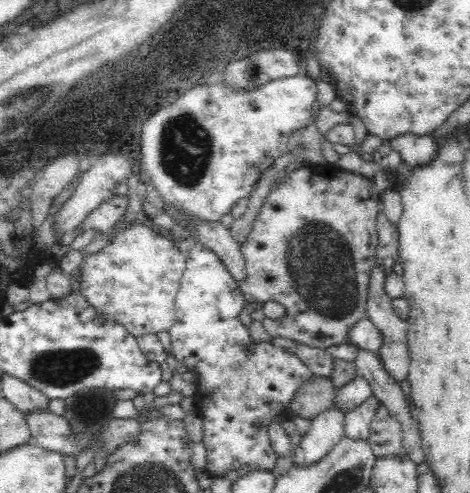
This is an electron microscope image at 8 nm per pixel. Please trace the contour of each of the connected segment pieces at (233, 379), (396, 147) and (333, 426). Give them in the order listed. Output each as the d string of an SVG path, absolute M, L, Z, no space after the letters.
M182 228L175 231L178 240L191 239L193 245L186 252L186 270L175 300L174 322L167 330L171 346L168 352L178 366L188 367L199 377L198 397L194 400L195 408L203 420L203 442L207 452L205 470L213 476L221 476L222 473L230 472L240 465L256 463L260 469L270 471L274 467L277 454L269 441L267 426L272 419L282 419L298 386L313 375L297 355L282 352L269 342L256 343L250 339L246 326L242 325L237 317L247 302L242 296L238 282L218 255L195 238L191 238L189 232L188 229Z
M411 132L389 139L389 144L390 150L397 152L402 158L402 163L408 167L430 162L438 150L437 142L431 135L418 136Z
M332 403L327 409L311 418L310 430L303 435L292 462L296 465L309 465L320 460L345 436L345 413Z

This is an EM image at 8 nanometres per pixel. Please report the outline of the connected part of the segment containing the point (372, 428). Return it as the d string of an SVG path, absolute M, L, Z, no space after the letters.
M378 403L369 426L367 441L377 459L403 454L403 436L400 423L388 411L388 407L384 403Z

